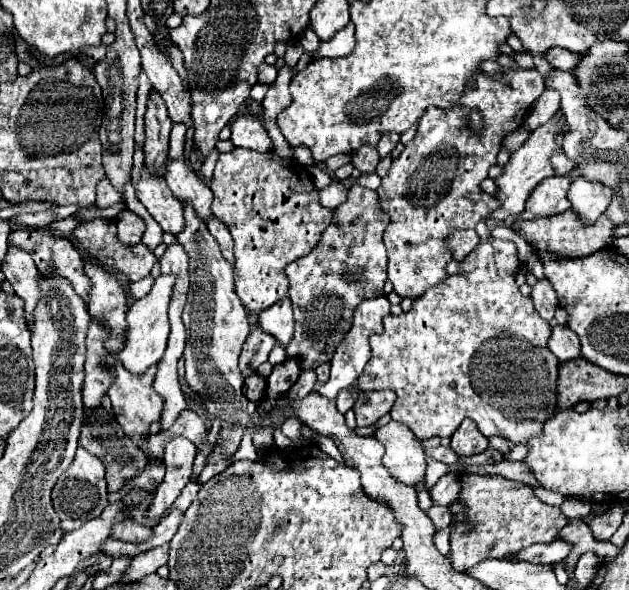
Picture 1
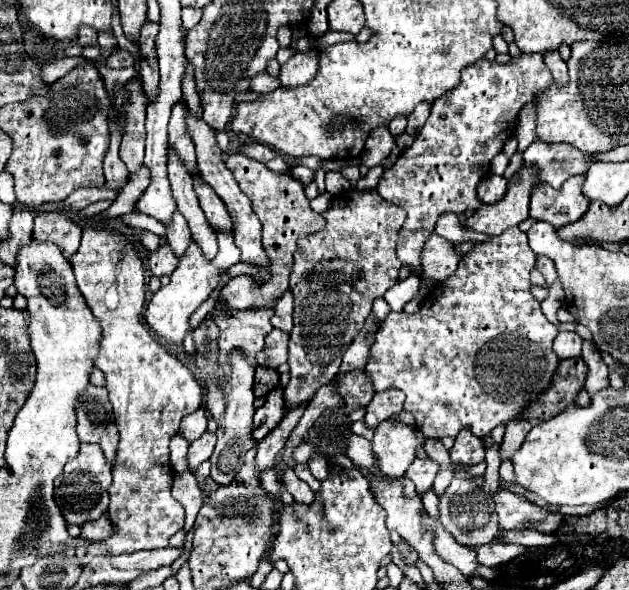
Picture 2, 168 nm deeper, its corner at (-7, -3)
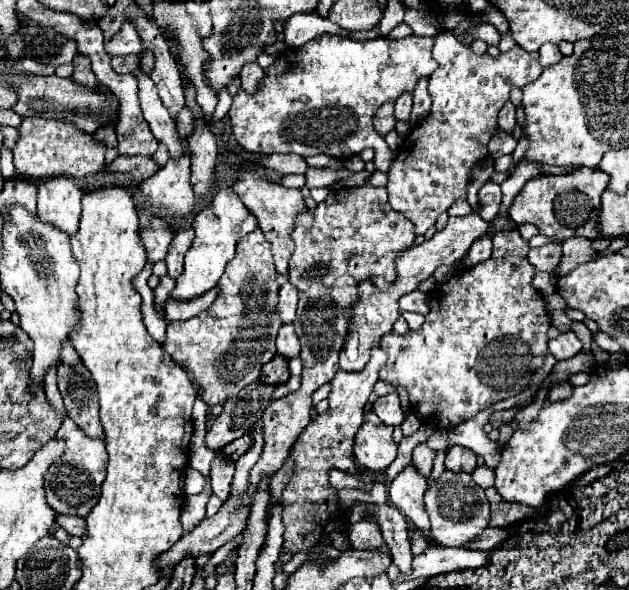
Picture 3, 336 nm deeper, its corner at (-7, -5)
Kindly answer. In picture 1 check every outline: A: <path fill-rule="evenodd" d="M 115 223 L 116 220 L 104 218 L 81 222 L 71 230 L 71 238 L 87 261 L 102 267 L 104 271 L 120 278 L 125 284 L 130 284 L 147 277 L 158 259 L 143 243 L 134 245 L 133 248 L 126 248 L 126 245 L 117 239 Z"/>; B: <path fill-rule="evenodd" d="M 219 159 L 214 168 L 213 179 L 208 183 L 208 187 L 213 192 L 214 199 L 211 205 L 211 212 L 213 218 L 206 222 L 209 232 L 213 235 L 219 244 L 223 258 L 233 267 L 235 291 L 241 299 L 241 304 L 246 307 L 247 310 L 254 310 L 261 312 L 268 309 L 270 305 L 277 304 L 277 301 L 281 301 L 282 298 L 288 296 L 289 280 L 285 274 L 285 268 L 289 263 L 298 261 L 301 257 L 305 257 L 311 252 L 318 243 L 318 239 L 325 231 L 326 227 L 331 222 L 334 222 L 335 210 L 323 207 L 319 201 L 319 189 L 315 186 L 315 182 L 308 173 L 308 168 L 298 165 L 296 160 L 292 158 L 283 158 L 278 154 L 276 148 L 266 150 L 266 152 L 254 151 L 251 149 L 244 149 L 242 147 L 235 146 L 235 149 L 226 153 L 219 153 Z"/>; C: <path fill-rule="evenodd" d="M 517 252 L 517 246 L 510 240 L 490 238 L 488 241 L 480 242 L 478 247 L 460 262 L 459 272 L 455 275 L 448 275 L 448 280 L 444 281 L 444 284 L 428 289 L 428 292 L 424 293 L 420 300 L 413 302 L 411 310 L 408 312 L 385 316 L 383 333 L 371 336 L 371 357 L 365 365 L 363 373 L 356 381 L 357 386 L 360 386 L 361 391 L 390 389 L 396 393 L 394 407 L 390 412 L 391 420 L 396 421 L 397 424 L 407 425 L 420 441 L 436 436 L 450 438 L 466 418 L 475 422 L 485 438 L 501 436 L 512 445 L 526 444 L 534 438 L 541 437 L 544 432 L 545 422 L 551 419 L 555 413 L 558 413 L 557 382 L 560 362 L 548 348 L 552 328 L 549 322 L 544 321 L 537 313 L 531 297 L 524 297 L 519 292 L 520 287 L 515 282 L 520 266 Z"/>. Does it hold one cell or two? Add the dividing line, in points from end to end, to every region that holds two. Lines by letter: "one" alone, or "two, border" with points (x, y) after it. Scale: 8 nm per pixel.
A: one
B: two, border (213, 216), (228, 228), (232, 238), (234, 256), (232, 265)
C: one

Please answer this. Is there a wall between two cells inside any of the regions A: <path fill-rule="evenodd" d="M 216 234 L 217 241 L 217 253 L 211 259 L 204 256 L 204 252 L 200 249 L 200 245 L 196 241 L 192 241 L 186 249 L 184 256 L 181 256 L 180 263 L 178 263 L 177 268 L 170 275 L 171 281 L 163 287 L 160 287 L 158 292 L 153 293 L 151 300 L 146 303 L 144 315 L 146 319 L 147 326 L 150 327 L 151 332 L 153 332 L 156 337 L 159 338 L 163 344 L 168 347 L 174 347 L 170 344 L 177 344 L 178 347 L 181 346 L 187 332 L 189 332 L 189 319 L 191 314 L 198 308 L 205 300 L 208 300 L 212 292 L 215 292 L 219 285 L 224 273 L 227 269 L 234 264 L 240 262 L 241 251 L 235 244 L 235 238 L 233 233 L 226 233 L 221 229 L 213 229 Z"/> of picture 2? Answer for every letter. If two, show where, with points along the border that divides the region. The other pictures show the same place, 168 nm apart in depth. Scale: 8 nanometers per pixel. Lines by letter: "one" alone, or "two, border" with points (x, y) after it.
A: one

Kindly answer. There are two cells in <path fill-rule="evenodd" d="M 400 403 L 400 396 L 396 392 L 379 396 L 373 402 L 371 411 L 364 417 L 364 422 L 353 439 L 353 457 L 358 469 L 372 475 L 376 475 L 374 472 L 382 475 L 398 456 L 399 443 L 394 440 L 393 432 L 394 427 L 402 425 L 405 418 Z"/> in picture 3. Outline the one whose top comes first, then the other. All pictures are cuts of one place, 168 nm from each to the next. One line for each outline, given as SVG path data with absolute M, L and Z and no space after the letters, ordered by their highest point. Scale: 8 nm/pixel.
M391 392L376 398L371 411L380 418L384 425L399 426L402 425L405 418L400 403L400 396L396 392Z
M372 411L363 420L353 439L355 463L360 470L382 475L398 456L399 443L394 440L394 427L384 425Z

